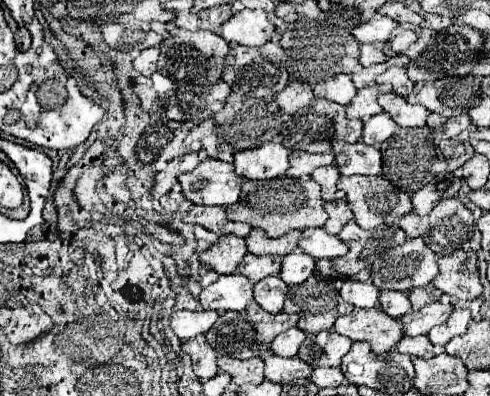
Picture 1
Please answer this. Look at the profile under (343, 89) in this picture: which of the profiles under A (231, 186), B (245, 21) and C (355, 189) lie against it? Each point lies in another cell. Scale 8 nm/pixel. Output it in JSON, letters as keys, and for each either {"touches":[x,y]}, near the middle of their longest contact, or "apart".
{"A":"apart","B":"apart","C":"apart"}

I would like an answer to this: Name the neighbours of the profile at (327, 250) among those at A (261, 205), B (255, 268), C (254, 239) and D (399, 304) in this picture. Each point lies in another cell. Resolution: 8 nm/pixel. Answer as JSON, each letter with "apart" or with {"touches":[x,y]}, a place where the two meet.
{"A":{"touches":[313,226]},"B":"apart","C":{"touches":[299,239]},"D":"apart"}

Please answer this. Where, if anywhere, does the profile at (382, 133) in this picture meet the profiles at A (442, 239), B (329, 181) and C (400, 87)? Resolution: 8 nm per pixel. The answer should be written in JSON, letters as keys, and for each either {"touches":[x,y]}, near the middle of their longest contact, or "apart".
{"A":"apart","B":"apart","C":"apart"}

